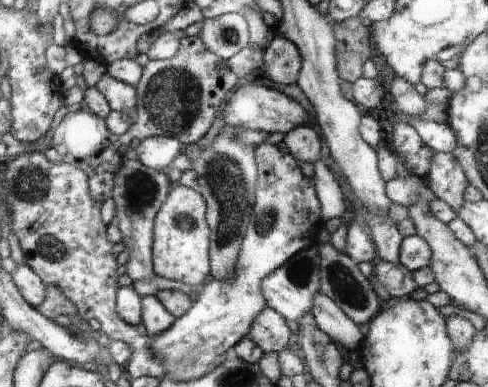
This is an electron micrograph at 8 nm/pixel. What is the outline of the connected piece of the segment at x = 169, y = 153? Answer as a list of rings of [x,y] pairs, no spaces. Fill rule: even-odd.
[[[155,136],[136,143],[139,162],[156,171],[165,172],[181,152],[182,143],[175,137]]]

